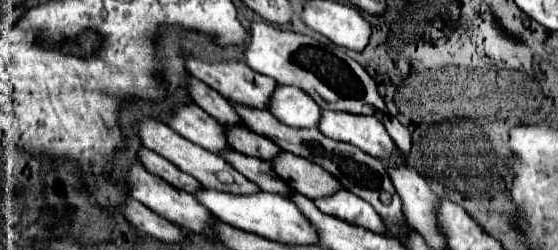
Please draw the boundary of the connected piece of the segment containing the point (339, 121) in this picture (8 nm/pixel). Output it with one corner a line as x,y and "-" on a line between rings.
323,111
319,121
319,131
331,139
339,139
343,143
351,143
385,165
395,163
395,141
387,135
383,123
375,117
351,115
351,113
335,113

